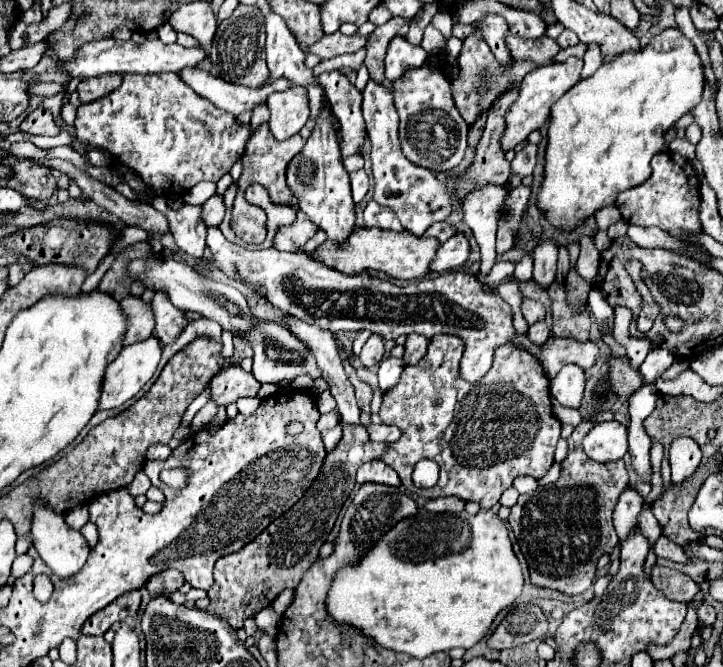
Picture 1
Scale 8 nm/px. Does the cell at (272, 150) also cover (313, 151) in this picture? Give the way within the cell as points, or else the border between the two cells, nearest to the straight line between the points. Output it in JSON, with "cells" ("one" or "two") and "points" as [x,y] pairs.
{"cells":"two","points":[[295,197],[294,193],[292,192],[292,189],[288,186],[286,172],[288,169],[288,164],[291,164],[291,161],[304,149],[305,141]]}

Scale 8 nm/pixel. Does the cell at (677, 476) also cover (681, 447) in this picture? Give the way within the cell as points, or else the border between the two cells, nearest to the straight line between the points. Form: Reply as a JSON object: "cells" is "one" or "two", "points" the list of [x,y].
{"cells":"one","points":[[681,462]]}

